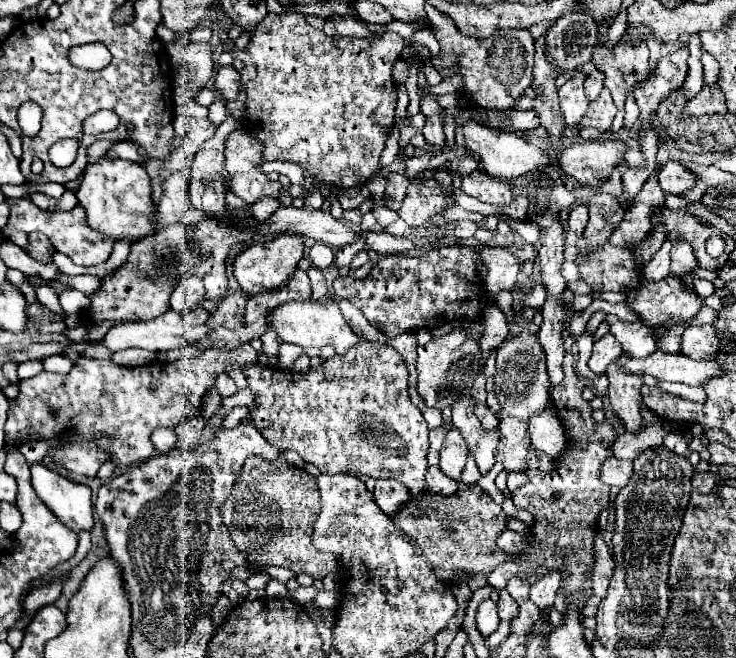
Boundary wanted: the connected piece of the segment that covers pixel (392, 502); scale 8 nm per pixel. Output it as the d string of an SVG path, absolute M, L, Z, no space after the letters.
M376 480L374 500L386 514L394 514L408 500L408 488L398 480Z

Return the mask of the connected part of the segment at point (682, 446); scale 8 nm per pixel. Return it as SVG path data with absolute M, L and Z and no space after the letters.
M674 432L666 434L666 436L664 436L664 446L668 446L670 450L674 450L674 452L678 452L678 454L682 454L682 456L688 456L686 440L684 440L680 434L674 434Z

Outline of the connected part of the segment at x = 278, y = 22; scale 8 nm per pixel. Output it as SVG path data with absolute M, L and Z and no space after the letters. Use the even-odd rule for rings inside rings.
M300 12L268 14L256 26L246 52L252 54L258 76L246 84L246 130L260 140L266 162L282 160L298 164L318 184L352 188L364 184L378 168L384 142L394 124L396 90L392 66L404 48L400 34L386 30L370 38L332 38L312 28Z

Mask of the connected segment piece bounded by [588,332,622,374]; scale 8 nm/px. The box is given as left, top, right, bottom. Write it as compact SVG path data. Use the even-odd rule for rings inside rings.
M608 332L602 340L594 342L594 352L592 352L592 358L590 358L588 366L596 374L604 374L606 368L608 368L608 364L612 364L620 354L622 354L620 342Z

